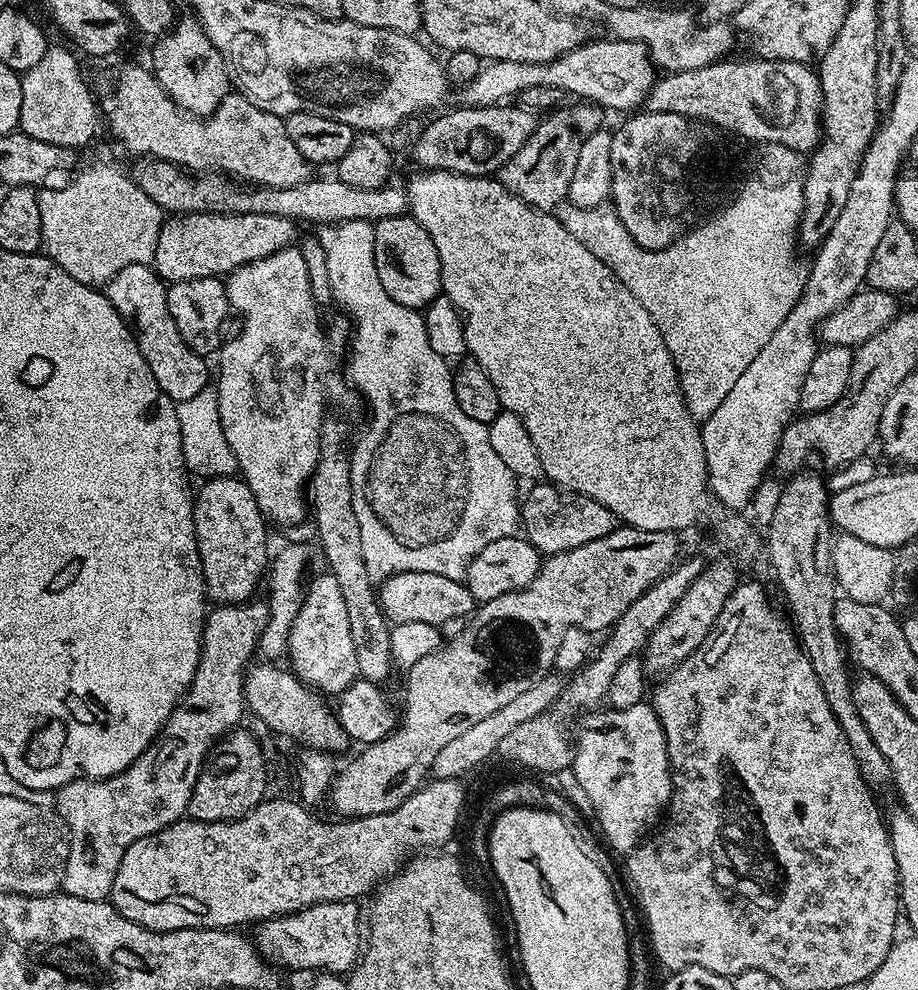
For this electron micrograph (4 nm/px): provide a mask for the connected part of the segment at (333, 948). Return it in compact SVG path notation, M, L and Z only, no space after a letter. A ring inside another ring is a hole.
M339 900L338 902L322 902L321 904L315 904L309 908L303 908L297 912L292 912L288 916L275 916L269 920L259 921L255 925L254 931L256 931L256 936L254 935L254 943L260 955L268 961L269 964L275 966L277 969L285 970L284 968L293 968L296 972L308 972L311 968L320 968L321 973L324 974L348 974L351 973L352 969L356 967L361 955L362 955L362 912L358 909L357 901L354 900Z

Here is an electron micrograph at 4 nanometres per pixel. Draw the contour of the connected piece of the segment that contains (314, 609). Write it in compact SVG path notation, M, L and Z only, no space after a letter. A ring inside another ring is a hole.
M331 574L323 575L307 581L297 617L290 626L286 660L292 663L291 671L305 684L324 694L339 694L357 679L354 642L350 642L350 622L342 602L342 589Z

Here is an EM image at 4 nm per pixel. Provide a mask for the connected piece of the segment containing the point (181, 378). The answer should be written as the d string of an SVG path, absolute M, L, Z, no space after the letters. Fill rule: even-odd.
M128 265L118 270L103 285L102 291L108 301L118 310L123 320L128 321L135 333L138 350L142 350L142 358L146 358L146 366L150 366L150 374L154 374L154 382L162 386L162 390L173 402L186 398L194 398L202 389L209 387L208 368L205 357L200 356L190 346L182 342L174 320L170 318L170 308L166 306L168 289L165 281L156 274L155 267L146 265Z

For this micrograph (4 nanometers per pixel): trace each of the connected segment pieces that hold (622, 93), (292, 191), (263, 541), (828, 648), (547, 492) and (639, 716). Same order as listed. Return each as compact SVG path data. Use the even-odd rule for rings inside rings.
M615 38L603 39L596 40L593 44L591 42L579 44L574 50L554 58L551 62L531 64L530 62L494 60L485 63L475 78L468 84L463 85L463 103L473 108L489 108L491 104L504 104L511 101L508 100L511 96L512 99L519 97L520 92L530 86L554 86L569 97L572 96L572 98L579 98L584 102L598 104L605 110L613 108L616 112L624 112L623 114L631 113L633 110L639 109L646 97L648 97L648 91L652 88L653 82L658 79L657 69L653 65L652 59L648 56L646 48L638 42Z
M142 156L130 169L131 180L165 213L223 212L225 214L274 214L297 222L331 226L343 220L378 221L403 216L409 211L407 187L395 188L392 182L382 188L362 190L335 178L303 180L298 186L275 188L261 184L237 182L219 172L193 174L179 164Z
M214 476L201 484L192 501L192 517L207 599L216 606L251 601L270 564L264 516L242 478Z
M812 472L797 473L789 480L791 481L783 485L781 496L771 509L772 521L768 524L768 540L766 536L768 560L772 563L772 572L776 575L781 590L784 591L784 600L792 611L790 620L800 647L810 658L814 674L822 686L822 694L826 694L826 702L838 726L842 726L842 734L846 734L846 742L857 760L861 778L872 790L889 787L892 784L890 762L886 762L886 754L882 754L882 750L874 746L874 738L870 738L870 730L866 730L866 722L862 722L858 706L854 706L853 677L848 676L850 664L835 626L838 585L832 575L834 525L828 514L830 492L827 485L824 486Z
M551 483L536 484L521 501L521 527L525 537L539 550L541 555L564 553L577 549L587 542L605 537L618 526L616 516L601 503L587 499L576 492L561 490Z
M651 703L600 711L589 711L580 733L577 736L575 733L570 771L586 790L594 820L600 823L609 846L616 852L628 854L645 839L649 829L661 819L662 809L672 799L666 734Z

